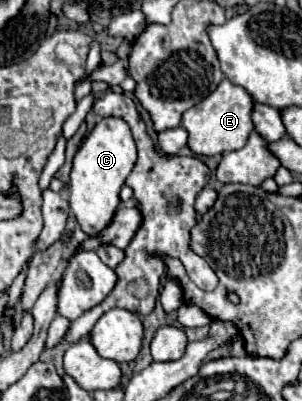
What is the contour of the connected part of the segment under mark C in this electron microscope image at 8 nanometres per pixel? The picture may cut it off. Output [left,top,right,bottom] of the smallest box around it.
[68,118,136,236]

